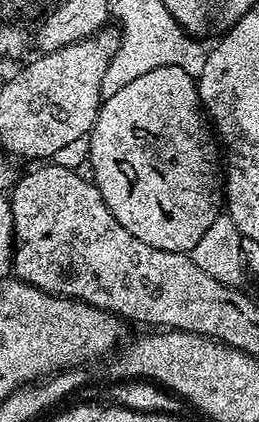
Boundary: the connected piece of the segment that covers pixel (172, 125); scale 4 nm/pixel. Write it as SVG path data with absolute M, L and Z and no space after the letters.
M159 66L158 69L148 71L145 76L128 83L123 90L116 91L111 98L102 100L101 108L97 111L97 121L93 123L93 130L89 133L88 138L89 159L87 164L88 167L93 167L91 179L96 184L103 202L111 210L111 214L115 214L119 226L123 226L123 230L135 234L135 238L139 238L139 242L147 242L147 246L155 246L159 250L192 253L195 242L199 242L199 238L203 238L207 226L211 226L211 222L215 222L215 218L222 215L223 212L223 156L219 151L218 141L207 123L206 113L202 109L196 79L177 66Z

